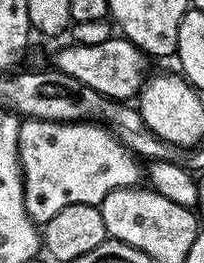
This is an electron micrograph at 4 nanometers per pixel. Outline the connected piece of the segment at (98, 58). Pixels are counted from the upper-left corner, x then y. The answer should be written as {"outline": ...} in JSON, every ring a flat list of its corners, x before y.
{"outline":[[114,35,106,39,106,43,93,45,68,43,65,49,57,51,54,61,55,68,78,79,78,83,86,83,86,87,94,87,94,91,115,101,126,102,131,102,144,88,144,82,150,73,148,64,150,61,145,53,122,35]]}

